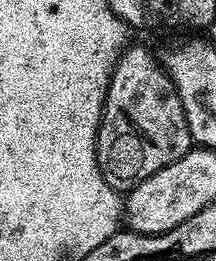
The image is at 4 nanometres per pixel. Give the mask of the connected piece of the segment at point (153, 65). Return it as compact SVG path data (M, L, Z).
M132 43L123 49L107 87L103 103L103 121L95 154L101 174L109 186L130 190L149 174L157 174L165 166L190 152L193 141L186 125L185 110L174 82L157 59L156 53Z

